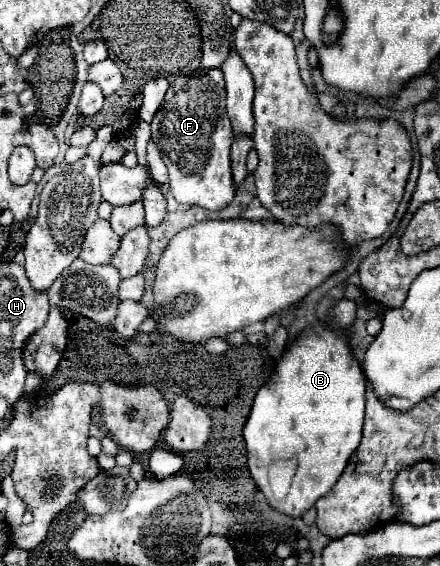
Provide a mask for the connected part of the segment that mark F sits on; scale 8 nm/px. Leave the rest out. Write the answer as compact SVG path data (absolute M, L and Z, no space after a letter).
M198 69L192 75L176 77L150 123L150 131L168 167L170 191L178 203L216 211L234 199L236 185L230 171L230 145L234 135L226 115L226 91L220 69Z

